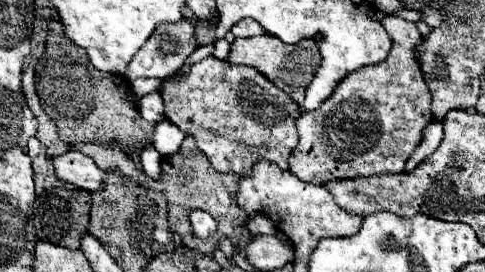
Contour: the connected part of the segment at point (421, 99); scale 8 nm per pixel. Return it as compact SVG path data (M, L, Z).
M385 16L381 24L393 38L393 48L387 60L375 66L365 66L355 70L353 74L349 74L349 78L343 78L339 86L335 86L335 92L331 94L331 98L327 98L327 102L323 102L317 110L301 112L301 116L297 118L295 124L299 132L299 144L295 146L289 158L289 170L299 180L323 186L331 180L343 180L343 178L401 174L411 152L419 146L421 132L431 122L431 94L423 80L415 54L415 44L419 44L423 38L413 22L401 20L397 16Z

